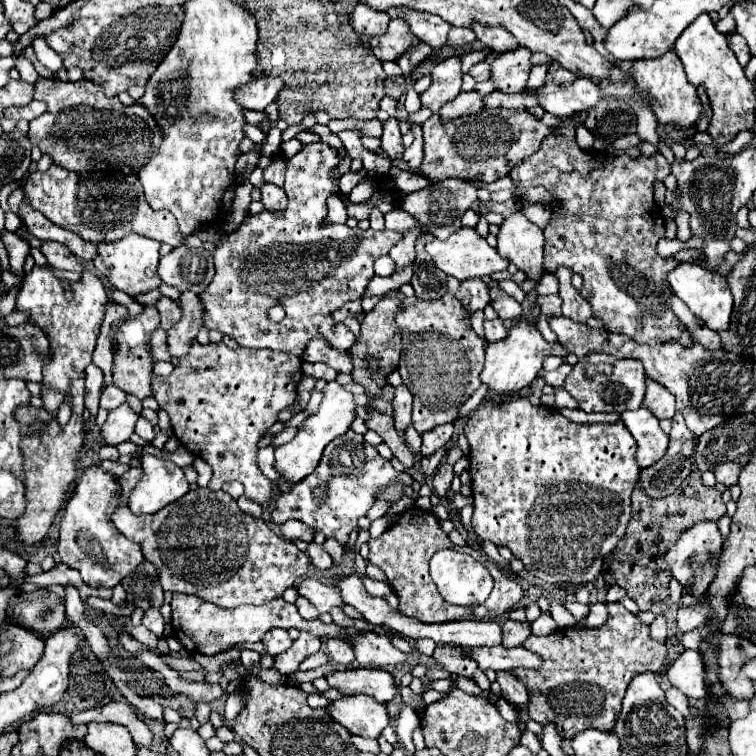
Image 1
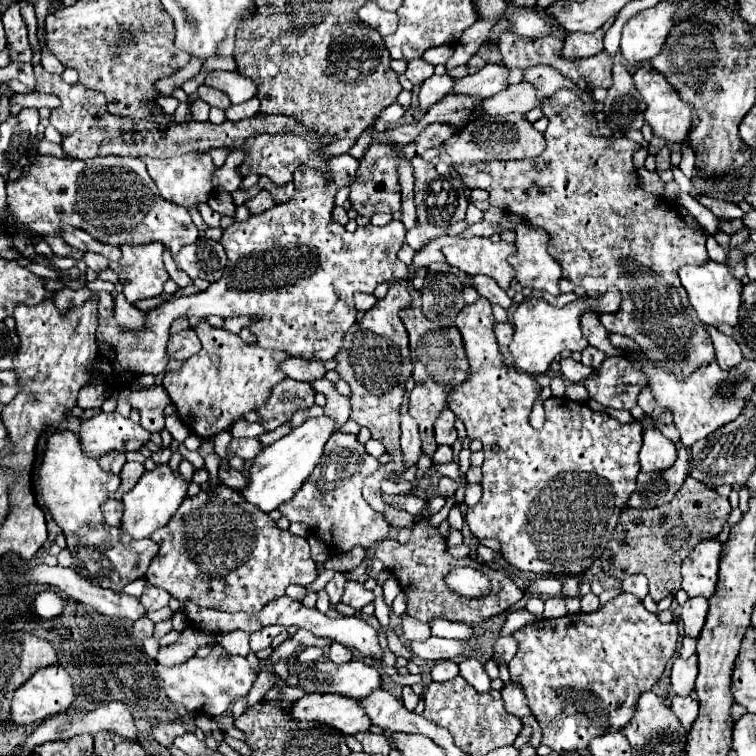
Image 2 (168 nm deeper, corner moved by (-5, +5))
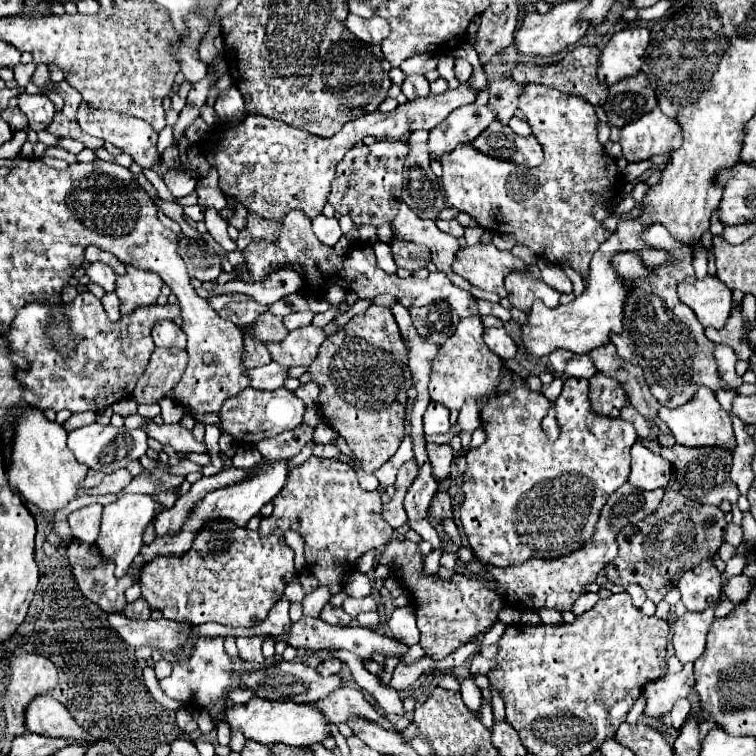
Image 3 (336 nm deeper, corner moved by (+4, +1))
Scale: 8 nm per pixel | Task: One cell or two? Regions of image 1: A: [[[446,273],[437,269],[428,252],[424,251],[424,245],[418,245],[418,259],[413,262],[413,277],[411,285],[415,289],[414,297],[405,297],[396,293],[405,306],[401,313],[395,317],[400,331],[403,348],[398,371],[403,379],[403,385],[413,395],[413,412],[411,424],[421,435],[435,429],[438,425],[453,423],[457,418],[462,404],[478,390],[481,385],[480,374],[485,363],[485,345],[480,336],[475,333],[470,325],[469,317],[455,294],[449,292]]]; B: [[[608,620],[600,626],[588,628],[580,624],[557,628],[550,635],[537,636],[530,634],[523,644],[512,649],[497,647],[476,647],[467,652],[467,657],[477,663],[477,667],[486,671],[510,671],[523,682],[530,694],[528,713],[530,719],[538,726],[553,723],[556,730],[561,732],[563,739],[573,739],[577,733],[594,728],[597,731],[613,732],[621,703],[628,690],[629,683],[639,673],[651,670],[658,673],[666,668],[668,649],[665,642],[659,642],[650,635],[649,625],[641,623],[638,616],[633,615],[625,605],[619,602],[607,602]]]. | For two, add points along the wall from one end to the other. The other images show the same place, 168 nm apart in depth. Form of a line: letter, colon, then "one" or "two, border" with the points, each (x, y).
A: two, border (449, 292), (435, 300), (421, 300), (415, 296)
B: two, border (522, 645), (535, 652), (542, 661), (534, 667), (515, 667), (509, 670)

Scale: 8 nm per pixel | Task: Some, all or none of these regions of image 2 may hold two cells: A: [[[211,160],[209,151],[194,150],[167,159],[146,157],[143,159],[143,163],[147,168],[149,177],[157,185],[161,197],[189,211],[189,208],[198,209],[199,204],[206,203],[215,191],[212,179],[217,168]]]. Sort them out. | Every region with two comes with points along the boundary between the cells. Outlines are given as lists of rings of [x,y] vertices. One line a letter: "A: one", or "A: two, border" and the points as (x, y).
A: one

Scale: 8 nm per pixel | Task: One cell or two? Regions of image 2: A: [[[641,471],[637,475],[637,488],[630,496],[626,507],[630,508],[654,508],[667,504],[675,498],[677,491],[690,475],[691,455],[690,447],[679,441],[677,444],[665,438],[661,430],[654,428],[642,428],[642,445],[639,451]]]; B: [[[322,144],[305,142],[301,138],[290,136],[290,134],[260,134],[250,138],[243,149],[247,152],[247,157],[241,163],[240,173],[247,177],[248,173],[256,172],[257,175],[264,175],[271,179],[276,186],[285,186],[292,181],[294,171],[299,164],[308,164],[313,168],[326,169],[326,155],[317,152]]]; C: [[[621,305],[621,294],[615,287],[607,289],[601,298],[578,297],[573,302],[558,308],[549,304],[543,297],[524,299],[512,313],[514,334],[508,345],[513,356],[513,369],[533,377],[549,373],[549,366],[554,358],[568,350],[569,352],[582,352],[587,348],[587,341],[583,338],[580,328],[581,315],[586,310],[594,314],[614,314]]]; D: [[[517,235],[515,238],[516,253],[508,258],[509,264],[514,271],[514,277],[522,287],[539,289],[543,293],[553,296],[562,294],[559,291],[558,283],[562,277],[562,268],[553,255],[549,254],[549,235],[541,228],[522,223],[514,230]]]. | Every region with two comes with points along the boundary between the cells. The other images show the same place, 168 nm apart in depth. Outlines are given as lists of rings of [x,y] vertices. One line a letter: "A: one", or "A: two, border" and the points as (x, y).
A: two, border (676, 444), (676, 457), (669, 467), (658, 471), (641, 471)
B: one
C: one
D: one

